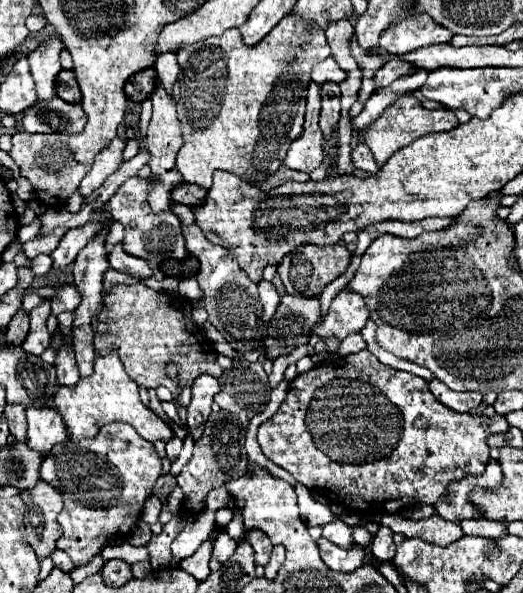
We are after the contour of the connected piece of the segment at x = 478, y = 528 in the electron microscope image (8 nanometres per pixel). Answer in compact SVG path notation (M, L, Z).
M463 519L463 523L459 523L465 535L481 535L487 539L499 539L507 535L507 523L495 523L489 519Z

